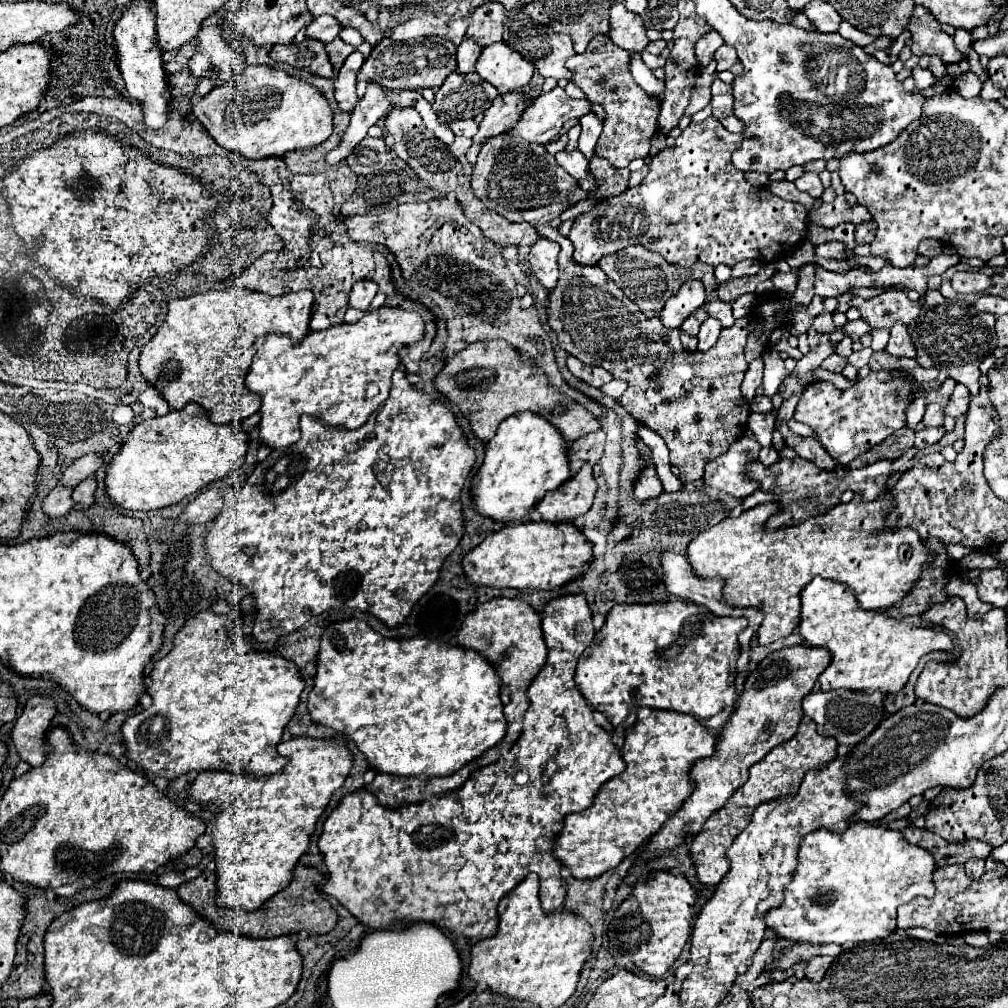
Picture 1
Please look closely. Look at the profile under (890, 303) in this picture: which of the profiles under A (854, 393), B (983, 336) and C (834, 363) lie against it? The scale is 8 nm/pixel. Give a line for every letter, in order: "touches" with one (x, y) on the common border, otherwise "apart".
A: apart
B: touches (918, 314)
C: apart

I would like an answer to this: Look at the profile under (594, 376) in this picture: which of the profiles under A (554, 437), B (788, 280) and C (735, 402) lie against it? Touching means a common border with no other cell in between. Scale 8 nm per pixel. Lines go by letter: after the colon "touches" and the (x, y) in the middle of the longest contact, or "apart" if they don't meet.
A: apart
B: apart
C: touches (592, 365)

